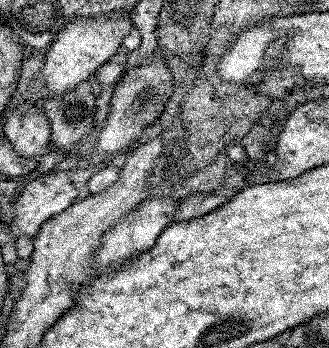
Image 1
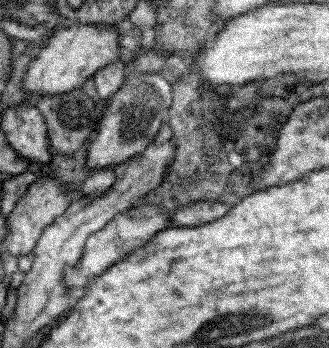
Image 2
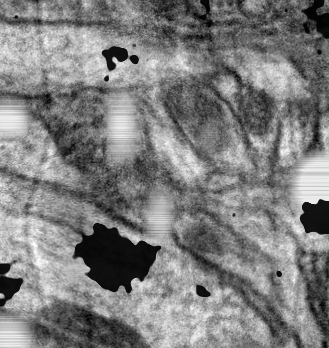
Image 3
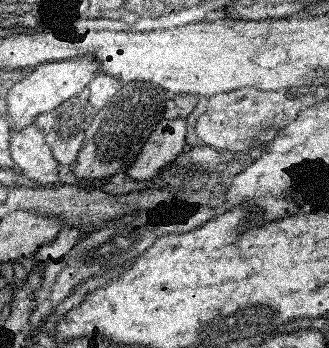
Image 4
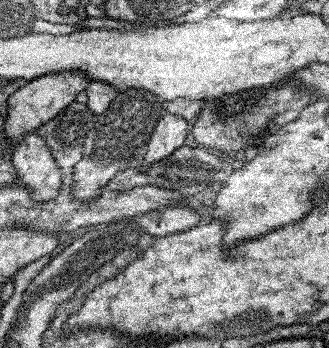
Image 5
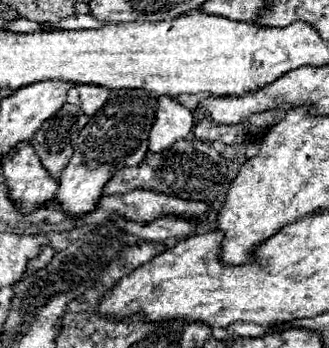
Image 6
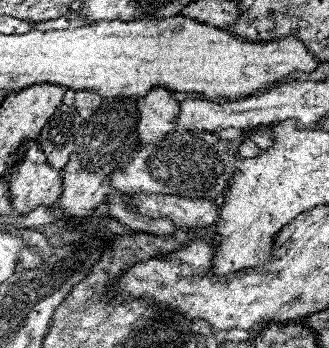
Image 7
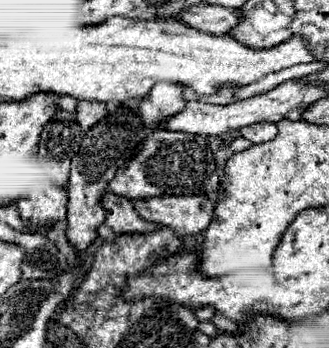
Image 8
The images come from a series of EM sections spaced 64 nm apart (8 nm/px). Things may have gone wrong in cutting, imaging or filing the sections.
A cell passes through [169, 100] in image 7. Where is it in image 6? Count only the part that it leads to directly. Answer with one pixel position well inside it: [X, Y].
[174, 120]

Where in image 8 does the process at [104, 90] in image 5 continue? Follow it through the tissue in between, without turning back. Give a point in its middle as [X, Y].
[88, 115]

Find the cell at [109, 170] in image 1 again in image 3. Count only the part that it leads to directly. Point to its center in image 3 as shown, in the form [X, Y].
[223, 181]

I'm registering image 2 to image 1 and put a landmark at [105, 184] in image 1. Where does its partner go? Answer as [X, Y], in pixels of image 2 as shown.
[97, 188]

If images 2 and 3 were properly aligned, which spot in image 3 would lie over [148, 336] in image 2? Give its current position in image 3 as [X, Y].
[186, 341]

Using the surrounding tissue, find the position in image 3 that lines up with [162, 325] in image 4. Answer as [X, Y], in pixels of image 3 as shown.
[171, 330]

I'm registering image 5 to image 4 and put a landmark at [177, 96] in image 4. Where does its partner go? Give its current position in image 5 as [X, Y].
[176, 100]

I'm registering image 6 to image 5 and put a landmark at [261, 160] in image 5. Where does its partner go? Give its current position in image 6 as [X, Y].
[263, 157]

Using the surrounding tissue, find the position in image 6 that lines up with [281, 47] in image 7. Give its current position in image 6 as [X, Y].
[288, 38]

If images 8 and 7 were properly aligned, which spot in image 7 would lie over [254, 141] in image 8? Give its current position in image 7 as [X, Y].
[258, 148]

